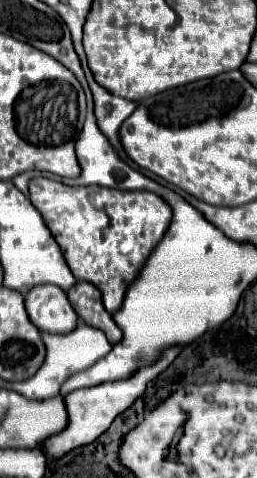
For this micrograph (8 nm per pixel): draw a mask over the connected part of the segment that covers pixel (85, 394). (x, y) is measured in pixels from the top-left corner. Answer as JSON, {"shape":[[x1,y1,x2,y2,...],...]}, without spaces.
{"shape":[[180,347,176,349,168,349,160,361,156,361,152,367,142,367,140,371,136,371,132,377,128,377,128,381,112,381,112,383,104,383,104,385,96,385,92,389,80,389,80,391,72,391,64,397,66,401,66,409,68,409,68,427,58,433,58,435,53,435,50,439,44,441,44,447,42,451,46,455,48,462,59,459,70,449,74,447,80,447,80,445,86,445,86,443,92,443,100,433,104,433,110,423,116,419,118,413,122,413,124,409,128,409,136,397,140,397,146,389,146,383,152,381,158,373,162,373,172,361,174,357,180,353]]}

